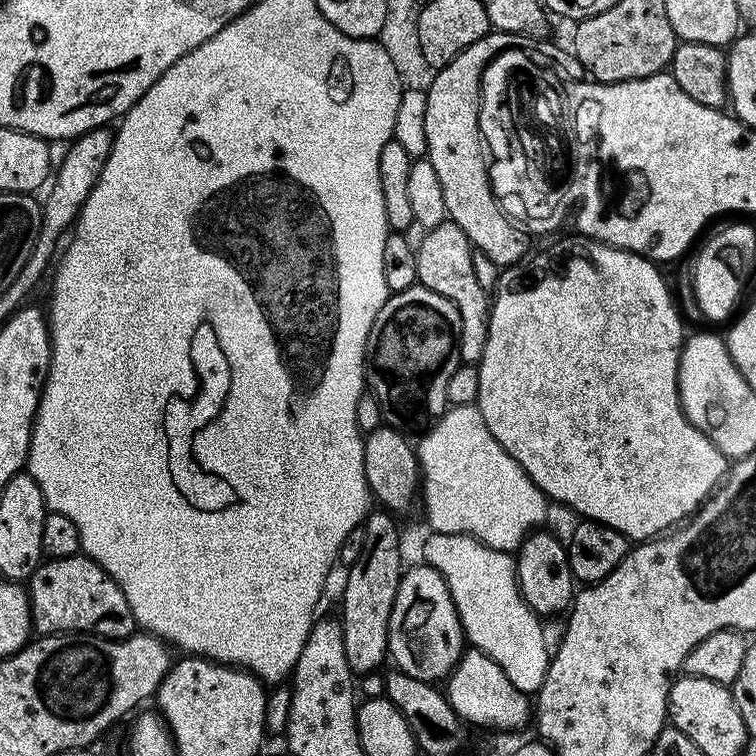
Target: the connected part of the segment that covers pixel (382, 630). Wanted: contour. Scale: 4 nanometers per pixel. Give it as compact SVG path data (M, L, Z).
M387 510L369 511L364 517L362 554L358 562L348 569L344 580L344 601L340 604L338 619L342 630L342 650L346 650L346 662L357 677L375 673L383 660L389 659L388 631L390 610L394 610L394 598L398 594L402 567L400 568L400 532L396 529L397 517Z

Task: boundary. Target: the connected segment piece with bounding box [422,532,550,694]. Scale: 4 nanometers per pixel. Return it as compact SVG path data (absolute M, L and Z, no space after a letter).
M432 532L424 540L423 563L436 569L440 577L448 584L456 613L460 615L460 625L464 627L467 643L475 651L485 652L510 678L518 690L535 694L539 692L548 673L550 663L550 644L544 641L544 628L540 625L541 617L529 608L517 584L517 561L509 553L487 548L478 540L466 535L450 535L445 532Z

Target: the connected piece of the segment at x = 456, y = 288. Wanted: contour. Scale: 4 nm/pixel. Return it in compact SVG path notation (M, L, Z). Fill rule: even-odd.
M445 219L444 224L432 228L416 248L416 265L418 266L417 281L425 288L434 290L434 294L442 294L454 306L460 315L460 358L465 364L479 365L486 338L488 337L488 313L490 296L478 286L478 278L474 275L472 261L472 244L462 234L462 230L453 220Z

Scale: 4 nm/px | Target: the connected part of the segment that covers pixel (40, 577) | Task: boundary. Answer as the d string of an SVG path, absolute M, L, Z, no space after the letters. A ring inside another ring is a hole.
M62 556L47 562L37 567L26 584L37 633L95 634L108 640L124 640L137 631L126 594L89 556Z

